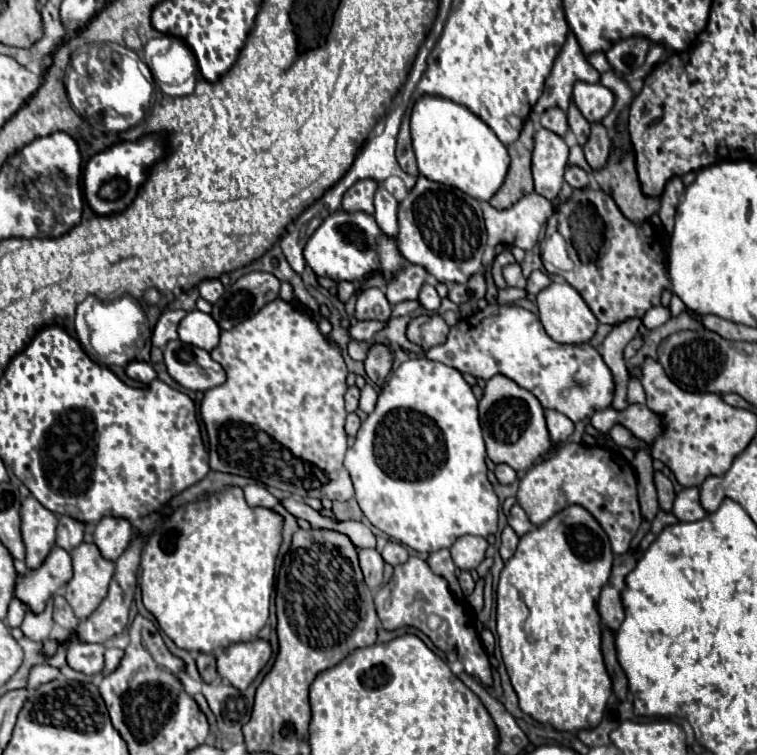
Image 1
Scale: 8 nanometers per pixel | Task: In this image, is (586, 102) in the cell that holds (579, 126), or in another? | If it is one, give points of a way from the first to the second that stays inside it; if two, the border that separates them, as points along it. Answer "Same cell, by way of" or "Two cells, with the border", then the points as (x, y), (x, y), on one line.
Two cells, with the border (572, 102), (577, 106), (577, 109), (579, 109), (581, 115), (585, 117), (585, 119), (591, 124)

